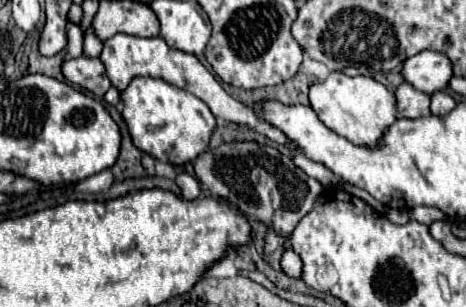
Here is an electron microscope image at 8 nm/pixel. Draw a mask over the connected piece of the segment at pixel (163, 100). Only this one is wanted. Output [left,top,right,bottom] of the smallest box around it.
[121,77,217,165]

